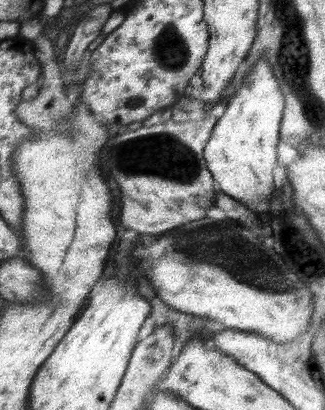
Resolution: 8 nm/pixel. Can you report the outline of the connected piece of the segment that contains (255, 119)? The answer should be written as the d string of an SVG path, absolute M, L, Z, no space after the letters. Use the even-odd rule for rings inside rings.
M262 56L243 78L215 123L203 149L203 157L216 187L249 209L260 209L273 197L277 144L284 109L284 96L272 66Z

